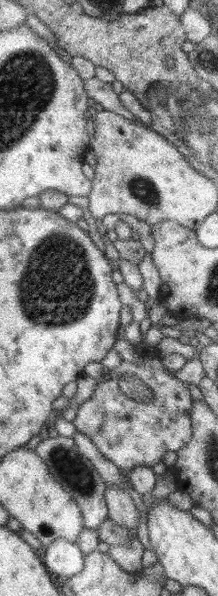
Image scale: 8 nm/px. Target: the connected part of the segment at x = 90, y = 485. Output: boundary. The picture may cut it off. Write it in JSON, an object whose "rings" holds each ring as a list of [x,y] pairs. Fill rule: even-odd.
{"rings":[[[44,434],[34,451],[48,466],[55,480],[74,498],[75,502],[78,502],[77,506],[81,509],[84,527],[96,529],[108,517],[108,506],[104,497],[106,486],[92,462],[79,452],[73,437],[58,435],[56,438],[51,438]]]}

